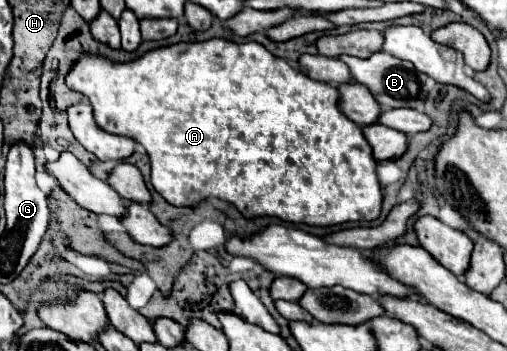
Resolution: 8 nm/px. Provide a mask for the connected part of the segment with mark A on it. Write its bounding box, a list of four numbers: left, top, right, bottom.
[66,38,382,226]

